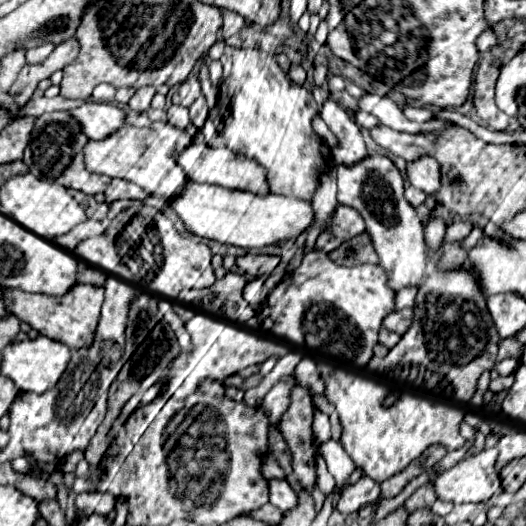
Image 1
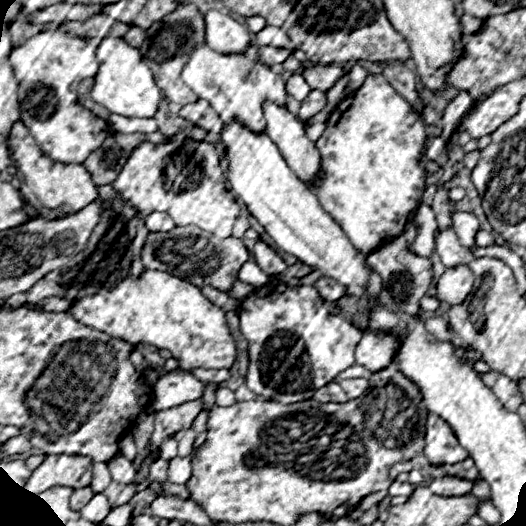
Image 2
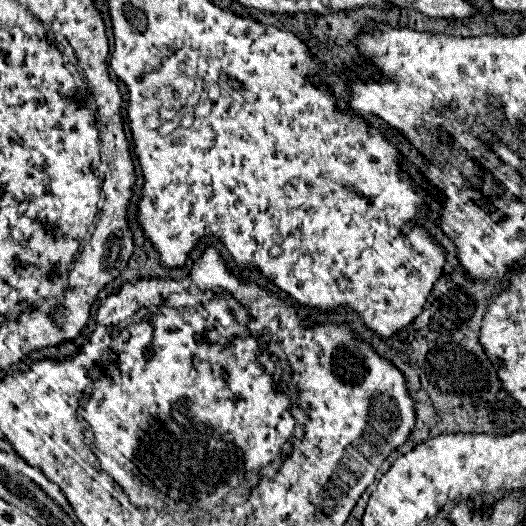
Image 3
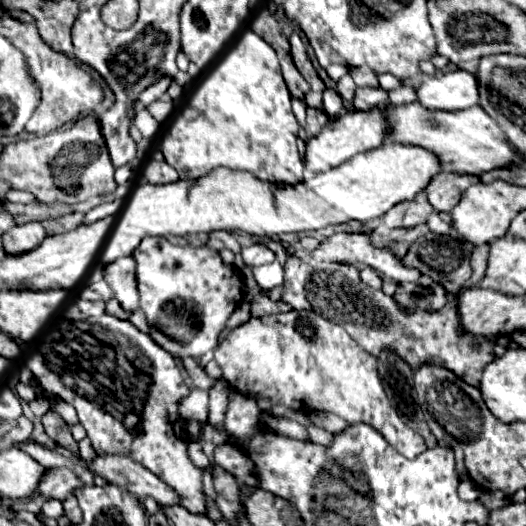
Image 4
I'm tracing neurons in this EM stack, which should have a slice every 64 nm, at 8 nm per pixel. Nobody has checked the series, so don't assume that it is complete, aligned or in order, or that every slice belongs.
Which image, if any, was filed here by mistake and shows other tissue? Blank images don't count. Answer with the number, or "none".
3

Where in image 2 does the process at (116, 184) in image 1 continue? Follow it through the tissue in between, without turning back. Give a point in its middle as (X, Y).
(199, 114)

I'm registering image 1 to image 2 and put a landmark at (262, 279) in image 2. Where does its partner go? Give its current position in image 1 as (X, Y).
(266, 285)

